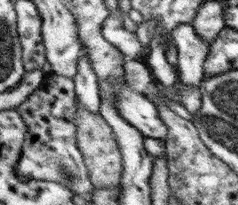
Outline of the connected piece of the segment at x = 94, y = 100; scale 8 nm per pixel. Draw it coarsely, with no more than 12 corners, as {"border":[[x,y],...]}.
{"border":[[82,46],[73,77],[78,105],[99,113],[98,77]]}

